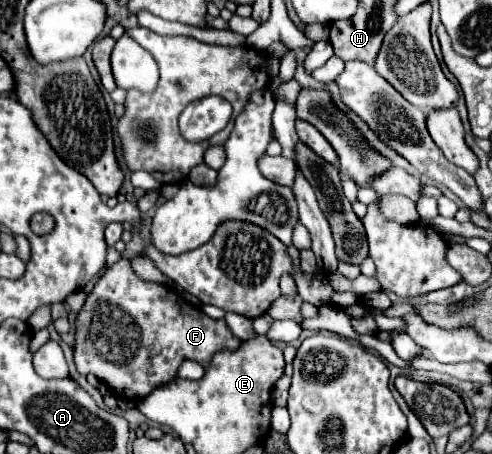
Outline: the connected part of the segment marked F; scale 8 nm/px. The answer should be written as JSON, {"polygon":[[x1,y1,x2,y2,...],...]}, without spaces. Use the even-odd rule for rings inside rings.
{"polygon":[[120,258,114,266,110,266,86,296,86,302,76,316,74,336,74,362,78,372,84,376,94,374,112,390,112,394,116,394,116,398,128,402,142,400,154,388,172,382,184,360,194,360,206,368,216,352,238,350,240,346,236,336,228,332,224,320,212,320,200,308,188,304,180,292,166,288,164,284,138,278,126,258]]}

